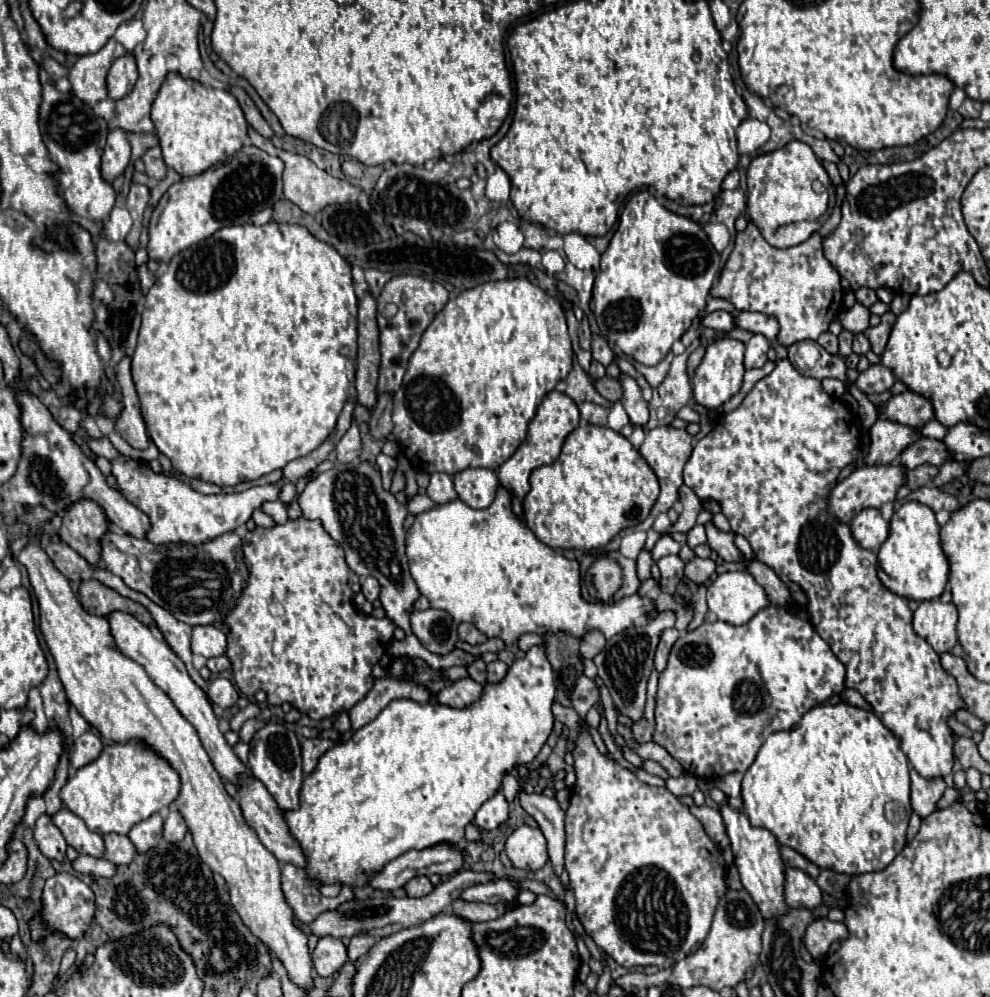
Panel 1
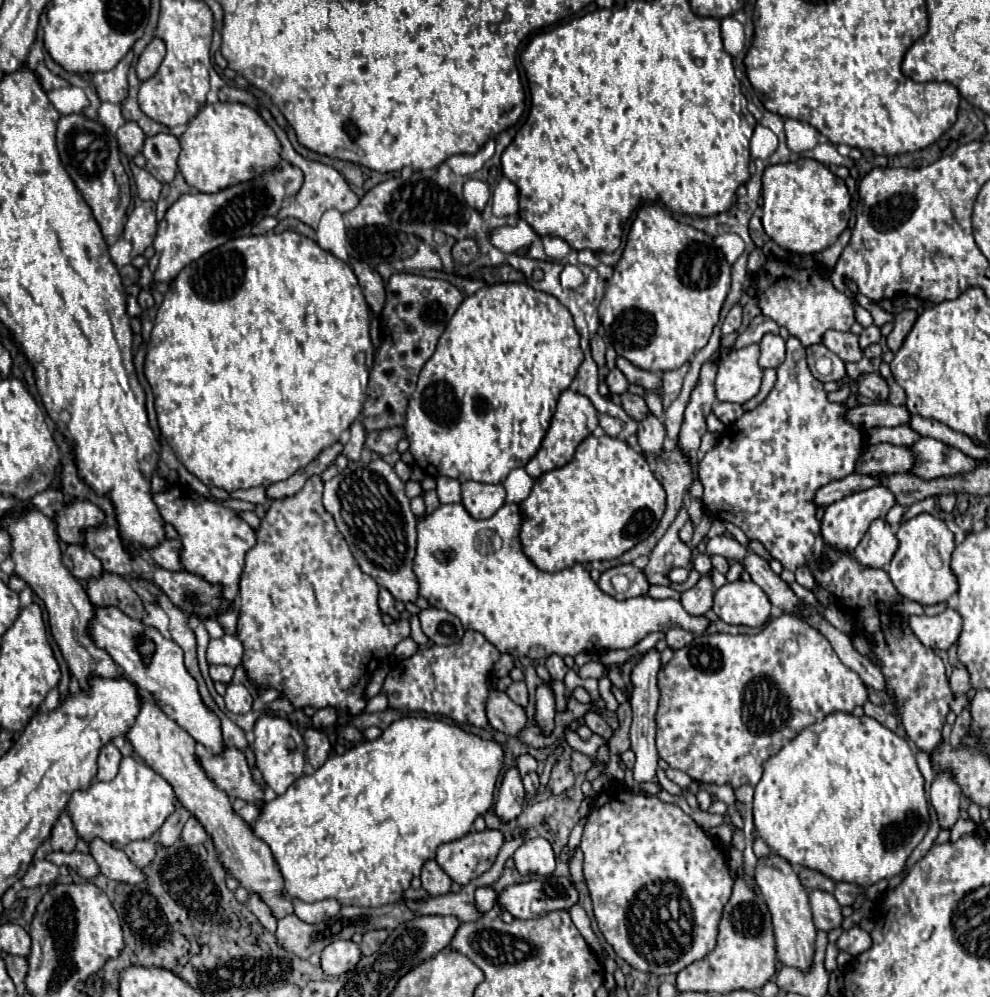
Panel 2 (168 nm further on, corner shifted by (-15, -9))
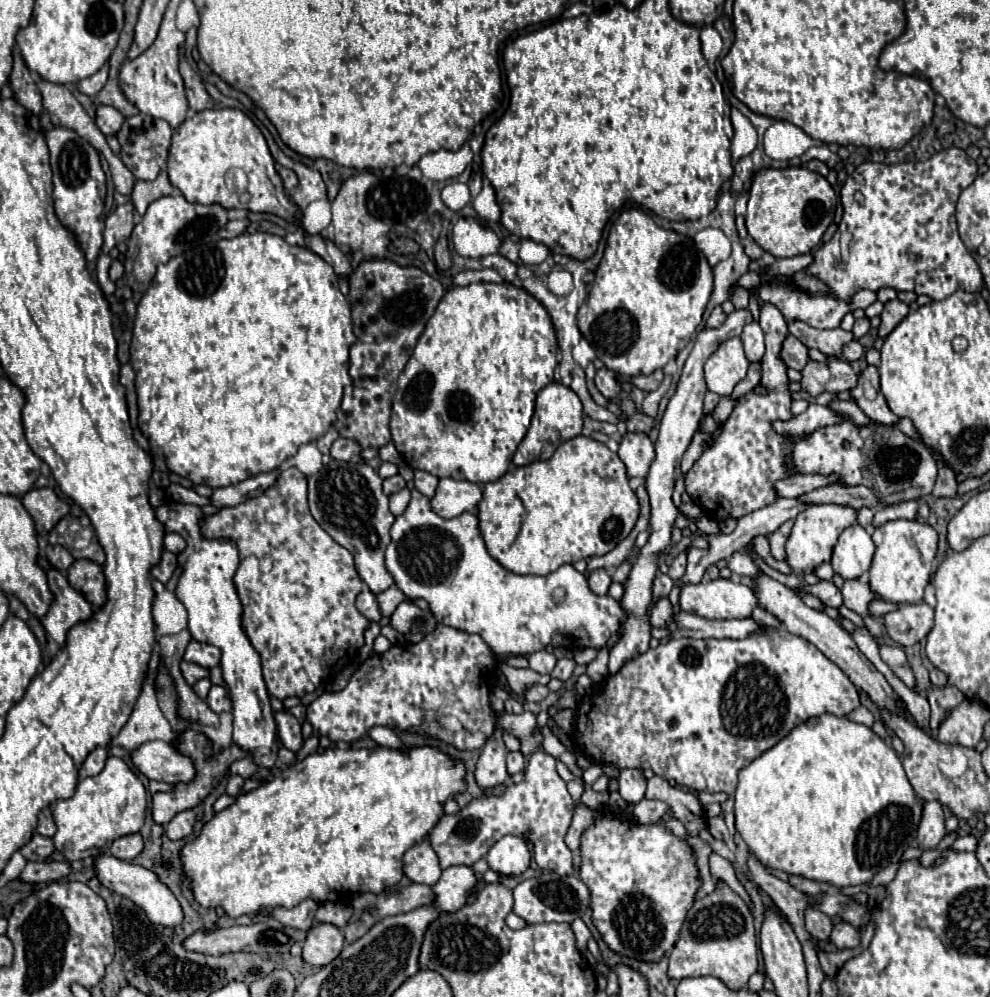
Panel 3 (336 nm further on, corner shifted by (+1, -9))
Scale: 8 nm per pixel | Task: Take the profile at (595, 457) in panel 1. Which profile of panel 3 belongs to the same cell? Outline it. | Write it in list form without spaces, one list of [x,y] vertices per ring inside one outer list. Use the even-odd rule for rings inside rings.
[[[578,435],[560,443],[550,459],[512,467],[498,481],[486,483],[476,515],[488,553],[504,569],[518,575],[548,575],[560,565],[612,551],[632,531],[638,515],[638,499],[628,485],[628,475],[620,457],[604,443]]]

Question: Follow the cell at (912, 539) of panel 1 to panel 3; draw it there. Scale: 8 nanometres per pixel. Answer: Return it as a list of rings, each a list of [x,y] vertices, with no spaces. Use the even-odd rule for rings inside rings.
[[[896,519],[876,527],[876,531],[872,533],[872,541],[876,545],[872,567],[868,571],[872,593],[878,599],[890,603],[922,601],[924,589],[930,583],[932,575],[932,561],[938,549],[938,533],[928,523]]]

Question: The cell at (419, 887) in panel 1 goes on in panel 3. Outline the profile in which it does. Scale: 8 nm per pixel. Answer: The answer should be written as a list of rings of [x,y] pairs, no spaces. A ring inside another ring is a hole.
[[[426,835],[420,843],[412,845],[406,853],[404,853],[404,873],[408,879],[412,879],[414,883],[422,883],[422,885],[432,885],[436,883],[436,879],[440,879],[440,863],[438,863],[438,855],[430,845],[430,837]]]

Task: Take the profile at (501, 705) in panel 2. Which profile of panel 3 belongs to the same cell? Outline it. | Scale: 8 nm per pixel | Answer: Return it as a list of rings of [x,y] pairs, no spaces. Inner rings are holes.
[[[524,711],[522,715],[504,713],[498,717],[498,727],[506,729],[520,741],[520,751],[524,755],[534,753],[542,745],[542,731],[536,725],[536,715],[530,711]]]

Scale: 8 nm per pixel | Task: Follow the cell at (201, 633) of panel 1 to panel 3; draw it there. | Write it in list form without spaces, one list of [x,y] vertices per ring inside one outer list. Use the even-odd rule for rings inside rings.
[[[190,641],[188,647],[186,647],[186,653],[184,653],[184,661],[190,661],[190,663],[196,663],[196,665],[202,665],[206,669],[212,669],[220,663],[220,649],[214,647],[214,645],[208,645],[208,643],[200,643],[200,641]]]

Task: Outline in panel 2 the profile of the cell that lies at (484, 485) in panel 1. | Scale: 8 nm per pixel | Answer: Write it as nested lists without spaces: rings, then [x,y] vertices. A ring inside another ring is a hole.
[[[462,483],[462,505],[474,519],[490,519],[504,505],[504,485],[500,483]]]

